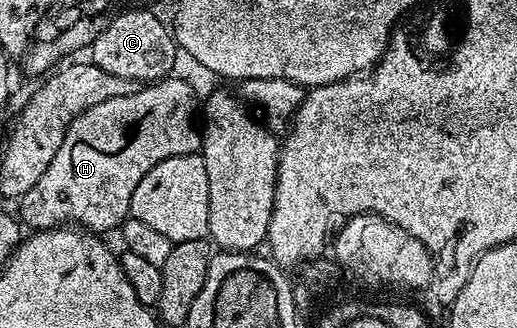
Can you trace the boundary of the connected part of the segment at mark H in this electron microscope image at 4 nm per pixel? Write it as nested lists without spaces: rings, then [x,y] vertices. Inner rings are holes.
[[[170,75],[146,84],[131,95],[95,103],[95,107],[76,117],[63,139],[63,147],[59,147],[55,159],[51,159],[51,167],[43,171],[43,179],[19,198],[20,220],[33,231],[68,225],[98,235],[105,235],[108,229],[116,230],[129,216],[131,195],[135,195],[135,187],[139,187],[143,175],[147,175],[151,167],[163,163],[168,157],[191,155],[200,150],[203,133],[199,128],[199,101],[193,98],[192,87],[177,76]]]

